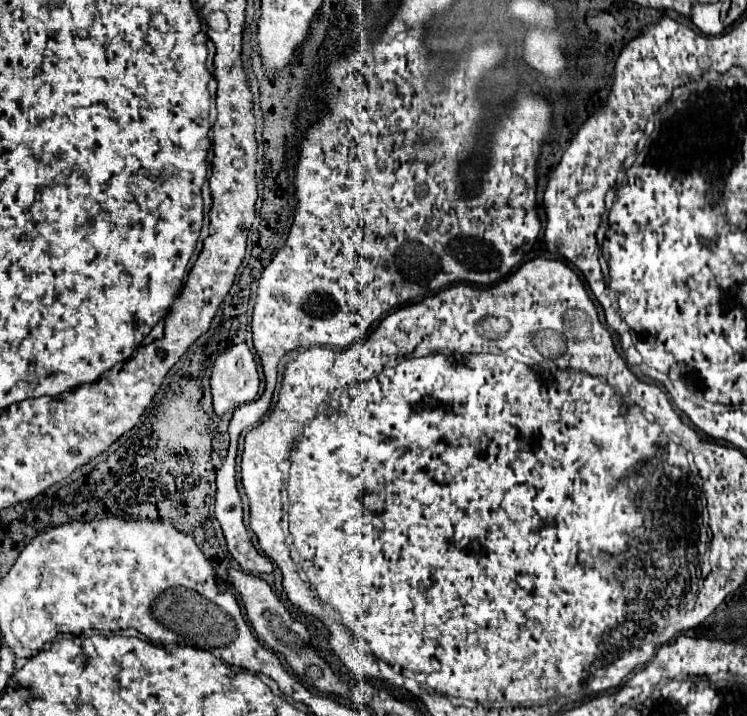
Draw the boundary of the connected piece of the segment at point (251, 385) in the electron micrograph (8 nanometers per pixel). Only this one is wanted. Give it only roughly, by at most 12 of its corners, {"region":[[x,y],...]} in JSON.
{"region":[[247,343],[215,359],[217,415],[257,397],[259,373]]}

